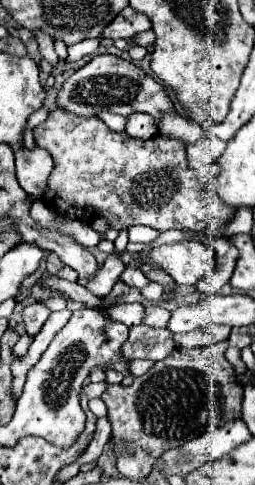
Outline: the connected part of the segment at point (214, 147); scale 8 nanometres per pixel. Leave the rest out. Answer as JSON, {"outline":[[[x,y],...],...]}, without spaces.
{"outline":[[[209,135],[201,141],[197,141],[195,145],[187,147],[187,159],[189,159],[189,167],[199,169],[203,165],[209,165],[213,161],[219,161],[221,155],[225,151],[225,141]]]}

